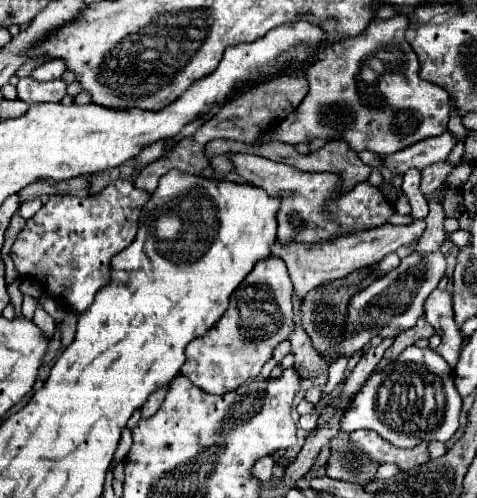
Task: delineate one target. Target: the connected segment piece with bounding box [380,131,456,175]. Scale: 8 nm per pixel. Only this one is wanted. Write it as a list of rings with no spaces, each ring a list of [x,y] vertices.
[[[446,131],[440,137],[424,139],[420,143],[414,143],[412,147],[406,147],[404,151],[396,151],[396,155],[382,155],[380,159],[384,167],[390,169],[390,173],[404,175],[408,169],[424,169],[432,163],[444,161],[454,145],[456,141],[452,133]]]

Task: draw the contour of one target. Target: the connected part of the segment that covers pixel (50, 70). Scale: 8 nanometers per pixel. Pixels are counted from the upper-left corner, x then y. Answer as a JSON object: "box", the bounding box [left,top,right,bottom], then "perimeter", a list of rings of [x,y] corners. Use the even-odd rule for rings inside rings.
{"box":[30,59,66,81],"perimeter":[[[54,59],[50,63],[44,63],[40,67],[36,67],[30,75],[36,79],[36,81],[54,81],[54,79],[60,79],[62,73],[66,71],[64,63],[60,59]]]}

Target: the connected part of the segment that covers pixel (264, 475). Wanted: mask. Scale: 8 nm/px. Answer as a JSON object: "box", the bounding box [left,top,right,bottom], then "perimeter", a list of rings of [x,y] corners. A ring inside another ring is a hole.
{"box":[252,457,274,481],"perimeter":[[[264,457],[264,459],[260,459],[260,461],[254,465],[252,473],[254,473],[260,481],[270,481],[270,479],[272,479],[272,469],[274,469],[274,459],[272,459],[272,457]]]}

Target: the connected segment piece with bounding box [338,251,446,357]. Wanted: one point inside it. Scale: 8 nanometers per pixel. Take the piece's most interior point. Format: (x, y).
(393, 303)

